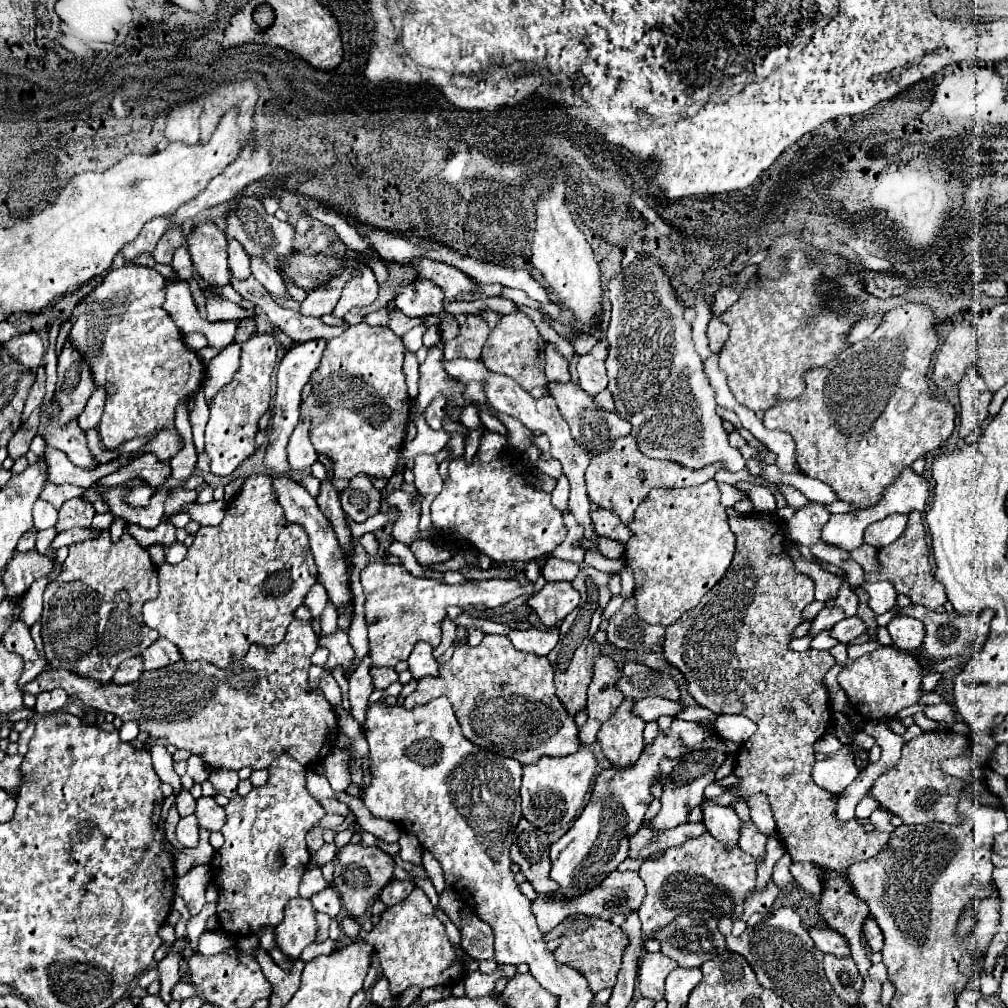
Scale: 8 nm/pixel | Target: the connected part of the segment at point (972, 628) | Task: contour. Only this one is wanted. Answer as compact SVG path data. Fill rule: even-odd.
M910 605L906 609L898 609L894 607L896 611L904 613L904 615L910 615L914 619L920 619L926 627L926 637L924 637L924 643L922 643L922 649L926 653L926 657L932 661L938 661L938 659L950 659L950 657L964 657L966 661L972 659L972 655L976 651L980 651L988 639L988 631L990 631L990 621L992 621L992 611L986 611L984 615L980 615L980 619L976 617L962 617L962 615L956 615L956 611L950 611L950 613L938 613L938 611L932 611L932 609L926 609L922 605Z

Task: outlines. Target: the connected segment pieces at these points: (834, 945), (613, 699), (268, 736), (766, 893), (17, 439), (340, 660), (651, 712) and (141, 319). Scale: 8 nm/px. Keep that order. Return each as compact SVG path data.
M816 925L816 927L810 927L808 933L822 953L828 953L828 955L834 955L834 957L850 957L848 941L840 933L836 933L834 929Z
M600 655L594 663L592 683L588 685L588 721L580 731L580 743L594 743L600 725L614 713L624 695L616 689L622 669L610 655Z
M294 619L288 627L288 633L284 637L282 643L278 643L276 647L260 647L260 645L252 645L250 651L244 655L244 659L238 659L236 663L232 663L232 667L228 669L216 669L212 667L212 663L204 663L204 661L196 661L196 663L184 663L184 661L178 661L174 665L168 665L164 669L158 669L158 671L144 671L142 673L142 679L138 679L136 683L130 683L128 687L116 687L114 683L106 683L104 687L100 687L100 683L92 683L92 679L80 679L80 675L72 675L72 671L54 671L54 669L48 669L44 673L40 673L40 679L34 679L32 683L28 683L28 687L24 689L24 693L42 693L42 691L52 691L54 687L62 687L68 695L76 697L84 707L88 709L100 709L100 711L106 711L106 713L112 713L116 717L120 717L124 723L126 721L136 721L140 731L148 733L150 737L154 739L164 739L168 743L172 743L176 749L186 749L194 755L198 755L200 759L204 759L204 763L210 767L210 769L232 769L232 771L240 771L242 767L250 767L250 769L266 769L268 763L280 753L280 751L288 751L300 765L304 767L310 767L310 765L318 765L324 761L326 753L334 747L336 743L336 737L338 737L338 723L336 723L336 715L334 715L334 709L332 705L326 701L326 697L318 691L318 689L312 689L308 685L308 671L312 667L310 663L310 657L312 653L318 649L318 643L316 643L316 633L312 631L310 627L310 621L300 621L300 619Z
M772 881L760 893L752 891L750 897L748 897L748 901L746 901L746 905L744 905L746 909L744 909L744 917L742 919L748 919L752 913L766 913L766 911L770 911L770 907L772 907L774 899L778 897L778 893L780 891L776 889L776 885Z
M24 429L16 431L16 433L14 433L14 437L12 437L12 439L10 439L10 443L8 443L8 455L10 455L12 459L26 457L28 447L30 447L30 441L34 439L34 435L36 435L36 433L38 433L38 431L24 431Z
M336 629L330 635L318 635L318 643L320 647L326 647L330 651L326 669L330 671L334 665L342 665L344 669L348 669L348 663L352 661L352 647L348 643L348 635L344 629Z
M648 697L642 701L636 701L636 715L640 715L644 721L656 721L660 715L676 717L680 711L686 709L686 703L682 701L668 701L660 697Z
M136 265L112 269L106 273L104 281L80 301L72 317L72 331L68 341L90 365L94 385L106 389L106 415L102 415L98 425L104 447L118 451L118 447L122 447L126 441L140 437L146 439L146 445L142 445L142 449L134 455L142 457L146 453L154 453L162 463L170 463L170 459L182 449L180 433L174 425L176 407L180 401L192 399L200 389L204 381L204 363L196 351L188 349L180 329L164 311L164 293L166 283L156 269Z

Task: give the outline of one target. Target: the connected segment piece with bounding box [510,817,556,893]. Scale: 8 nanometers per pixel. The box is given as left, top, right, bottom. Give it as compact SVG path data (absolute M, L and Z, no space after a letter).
M524 817L516 825L516 841L510 845L510 859L532 883L538 893L556 891L556 883L548 879L550 839L544 831L536 831Z

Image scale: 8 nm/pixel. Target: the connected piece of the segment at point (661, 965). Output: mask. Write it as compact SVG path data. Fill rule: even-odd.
M648 953L640 965L640 991L644 997L650 997L654 1001L660 1001L664 997L664 981L668 973L672 973L678 967L678 963L664 953Z

